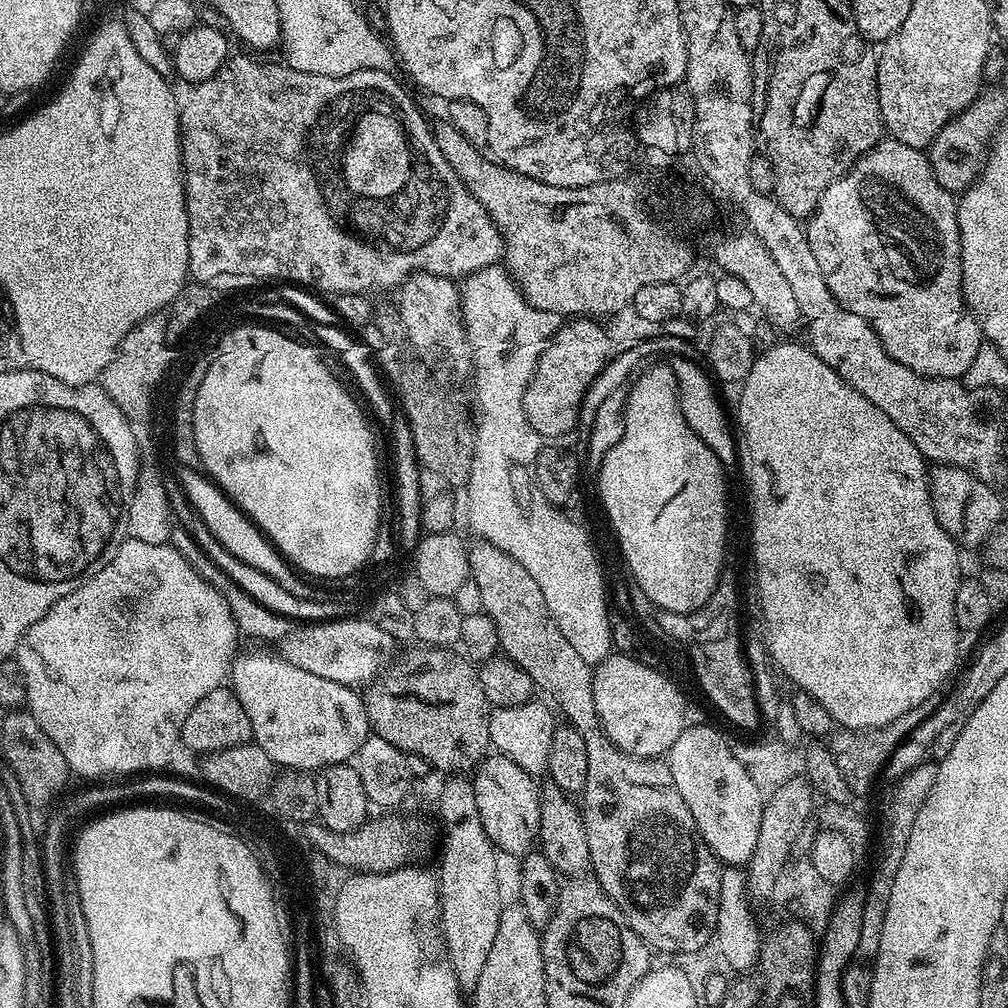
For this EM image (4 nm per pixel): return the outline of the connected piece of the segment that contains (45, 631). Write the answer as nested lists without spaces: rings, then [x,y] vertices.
[[[125,538],[122,546],[114,554],[114,558],[94,578],[84,581],[77,592],[71,592],[62,597],[34,626],[24,632],[19,646],[16,648],[14,658],[20,663],[20,669],[26,682],[28,699],[27,711],[37,720],[38,726],[45,732],[45,736],[54,742],[62,752],[62,757],[68,763],[69,769],[80,776],[108,776],[117,772],[117,777],[124,778],[127,772],[140,772],[136,774],[156,774],[159,768],[164,768],[172,760],[172,751],[180,744],[180,731],[182,722],[186,722],[186,714],[194,710],[194,705],[210,690],[221,687],[229,679],[233,660],[238,655],[238,633],[236,623],[230,614],[230,606],[192,569],[190,562],[182,558],[180,551],[172,547],[171,543],[151,545],[145,542]]]

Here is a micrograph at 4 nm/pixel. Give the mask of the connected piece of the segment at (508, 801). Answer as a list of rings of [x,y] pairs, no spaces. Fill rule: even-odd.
[[[499,754],[485,755],[471,777],[486,834],[501,853],[509,852],[515,858],[523,857],[538,840],[541,789],[532,780],[533,773],[522,771],[512,757]]]

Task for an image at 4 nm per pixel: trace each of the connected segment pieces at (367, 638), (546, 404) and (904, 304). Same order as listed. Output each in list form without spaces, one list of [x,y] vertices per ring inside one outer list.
[[[348,619],[308,622],[303,626],[293,627],[288,637],[279,641],[279,655],[283,656],[286,662],[298,666],[298,670],[306,670],[306,674],[326,678],[326,682],[338,682],[350,689],[355,689],[356,684],[371,684],[393,663],[394,641],[389,634],[380,630],[372,619]]]
[[[592,318],[569,319],[544,345],[530,382],[524,387],[526,422],[542,438],[564,436],[579,425],[583,396],[610,359],[609,333],[600,324],[603,323]]]
[[[884,138],[876,147],[864,153],[843,176],[836,178],[836,181],[822,194],[816,211],[806,220],[810,250],[814,250],[814,258],[818,258],[818,266],[822,266],[826,286],[830,286],[836,301],[846,310],[858,314],[858,318],[865,320],[876,331],[876,337],[888,351],[890,358],[902,362],[902,366],[910,366],[910,370],[914,370],[919,376],[936,376],[940,380],[960,380],[964,377],[966,370],[970,370],[970,362],[974,362],[974,354],[978,354],[982,343],[980,321],[968,311],[968,305],[964,302],[956,205],[953,193],[946,191],[940,185],[932,169],[932,163],[921,149],[911,148],[891,138]]]

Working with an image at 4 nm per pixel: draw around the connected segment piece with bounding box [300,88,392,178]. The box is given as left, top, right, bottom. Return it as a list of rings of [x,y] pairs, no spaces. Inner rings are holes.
[[[348,88],[348,92],[340,92],[340,96],[332,96],[332,100],[324,100],[320,108],[316,108],[316,116],[308,120],[308,128],[304,128],[304,140],[300,140],[300,160],[304,160],[304,168],[308,168],[308,176],[325,175],[328,168],[340,170],[347,163],[351,152],[352,137],[356,125],[356,116],[364,112],[364,108],[376,108],[376,100],[388,100],[392,104],[392,96],[384,92],[384,88]]]

